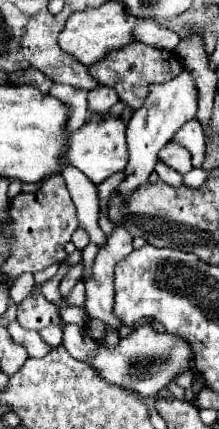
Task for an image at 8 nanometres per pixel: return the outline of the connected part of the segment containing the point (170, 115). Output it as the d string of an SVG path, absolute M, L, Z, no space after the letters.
M185 67L177 77L173 77L167 83L159 83L157 87L151 87L147 99L139 109L133 109L133 117L127 127L127 145L129 145L129 165L125 169L125 179L119 185L119 195L127 201L129 195L139 189L141 185L147 183L149 175L155 169L157 163L157 153L159 147L163 147L175 133L177 129L191 121L197 113L197 99L199 99L199 89L197 83L191 75L191 71Z

